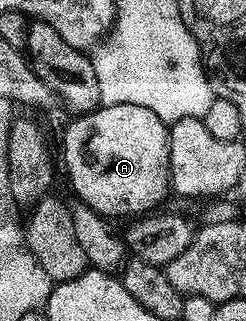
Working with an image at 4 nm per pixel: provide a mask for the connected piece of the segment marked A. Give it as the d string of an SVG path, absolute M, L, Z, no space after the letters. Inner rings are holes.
M107 104L99 106L92 112L84 112L73 117L75 120L66 128L66 133L62 136L62 160L60 156L60 164L66 167L66 176L70 179L70 188L78 195L77 199L81 203L88 205L93 212L98 212L107 218L115 218L114 216L134 216L141 217L143 214L153 213L154 207L161 202L167 195L171 195L170 187L170 129L167 124L160 118L156 118L156 114L152 110L148 110L144 106L132 106L131 104Z

